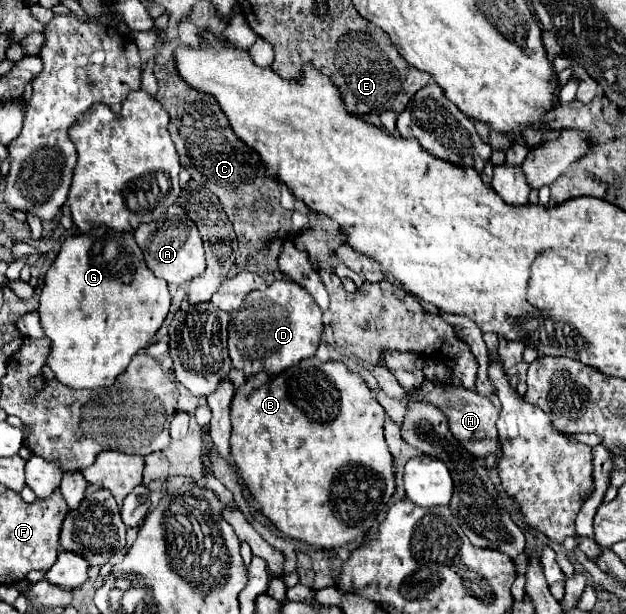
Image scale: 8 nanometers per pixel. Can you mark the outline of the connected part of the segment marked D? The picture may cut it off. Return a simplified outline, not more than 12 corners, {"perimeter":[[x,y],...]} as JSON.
{"perimeter":[[292,281],[230,313],[228,349],[246,377],[314,357],[322,309]]}

